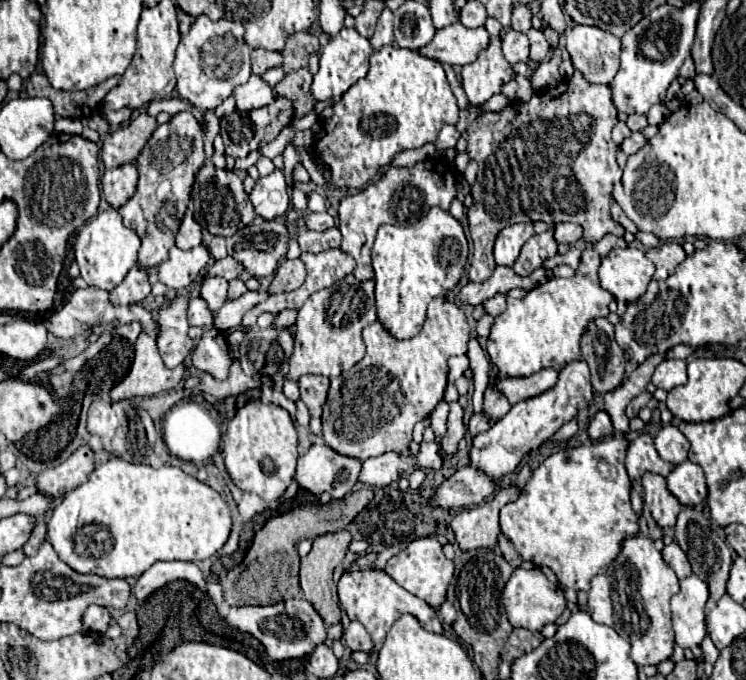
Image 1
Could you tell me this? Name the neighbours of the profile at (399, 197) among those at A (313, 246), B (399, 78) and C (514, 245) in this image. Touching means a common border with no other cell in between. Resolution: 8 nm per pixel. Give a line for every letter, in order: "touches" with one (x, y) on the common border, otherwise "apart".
A: touches (340, 236)
B: touches (371, 181)
C: apart

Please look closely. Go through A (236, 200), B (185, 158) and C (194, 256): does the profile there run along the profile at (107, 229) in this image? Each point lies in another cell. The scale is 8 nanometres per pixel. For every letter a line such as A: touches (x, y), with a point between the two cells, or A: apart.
A: apart
B: touches (135, 233)
C: apart

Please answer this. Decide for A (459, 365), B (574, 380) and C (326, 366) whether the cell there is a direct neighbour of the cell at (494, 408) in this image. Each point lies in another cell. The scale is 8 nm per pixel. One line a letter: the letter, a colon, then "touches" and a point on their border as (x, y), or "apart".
A: apart
B: touches (502, 417)
C: apart

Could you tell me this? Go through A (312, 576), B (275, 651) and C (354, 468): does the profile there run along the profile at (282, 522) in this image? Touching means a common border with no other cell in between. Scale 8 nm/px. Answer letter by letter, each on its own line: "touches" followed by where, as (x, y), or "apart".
A: touches (298, 578)
B: touches (267, 605)
C: touches (345, 495)

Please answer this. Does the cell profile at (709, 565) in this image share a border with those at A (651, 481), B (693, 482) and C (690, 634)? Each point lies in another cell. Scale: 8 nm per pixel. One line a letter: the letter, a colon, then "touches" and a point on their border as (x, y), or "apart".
A: touches (677, 516)
B: touches (691, 505)
C: touches (708, 590)

